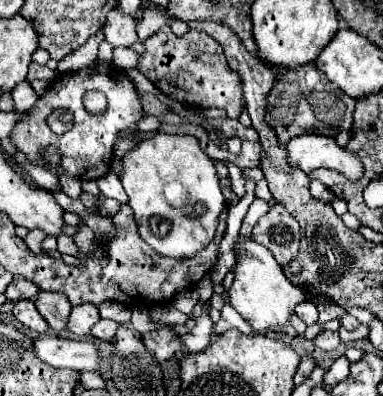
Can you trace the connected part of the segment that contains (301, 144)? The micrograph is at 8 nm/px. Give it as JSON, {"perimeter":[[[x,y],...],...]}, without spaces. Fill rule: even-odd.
{"perimeter":[[[302,134],[288,144],[288,164],[302,168],[310,174],[316,168],[336,170],[344,178],[356,182],[364,176],[364,164],[344,146],[338,146],[334,138],[322,134]]]}

